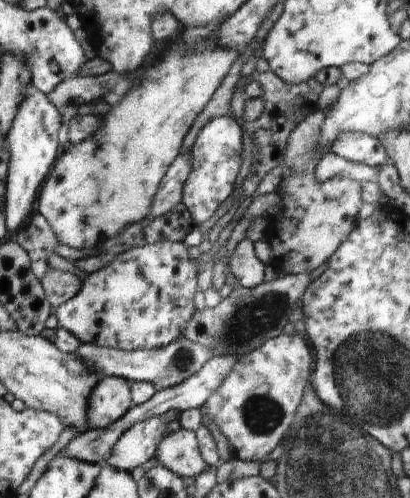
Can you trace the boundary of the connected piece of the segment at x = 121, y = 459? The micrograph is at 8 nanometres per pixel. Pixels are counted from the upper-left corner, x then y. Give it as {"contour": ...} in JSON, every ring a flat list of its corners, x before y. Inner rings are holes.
{"contour":[[161,417,136,422,115,443,106,466,130,472,133,468,155,456,158,444,167,433,166,423]]}

